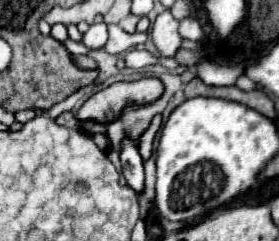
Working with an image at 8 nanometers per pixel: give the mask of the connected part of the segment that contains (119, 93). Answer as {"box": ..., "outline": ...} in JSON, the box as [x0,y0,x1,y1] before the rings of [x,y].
{"box":[79,79,163,123],"outline":[[[139,79],[133,83],[115,83],[93,97],[79,109],[79,119],[95,119],[99,123],[109,123],[119,117],[127,103],[149,103],[163,93],[163,83],[159,79]]]}

